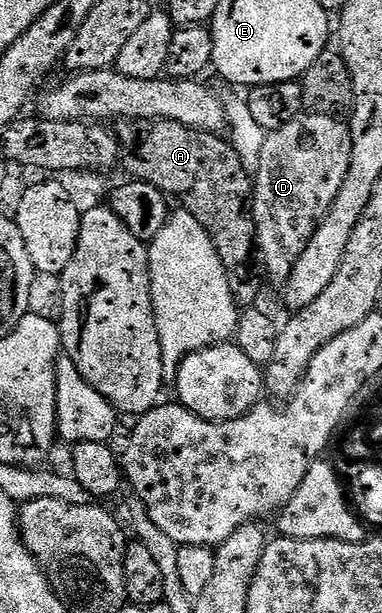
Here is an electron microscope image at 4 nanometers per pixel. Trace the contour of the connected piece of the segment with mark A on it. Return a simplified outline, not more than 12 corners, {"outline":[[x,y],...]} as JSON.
{"outline":[[115,129],[122,168],[202,222],[237,308],[261,273],[254,180],[223,135]]}

